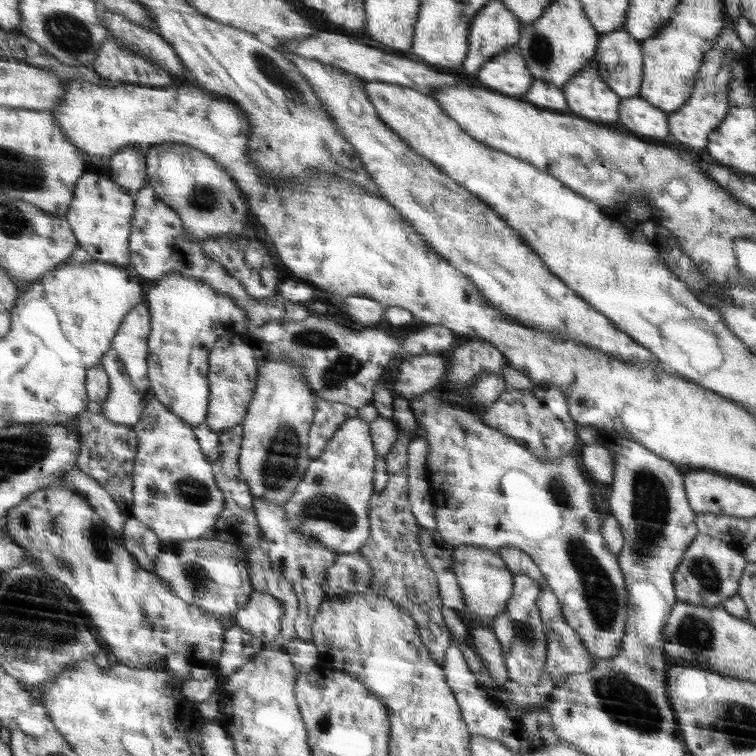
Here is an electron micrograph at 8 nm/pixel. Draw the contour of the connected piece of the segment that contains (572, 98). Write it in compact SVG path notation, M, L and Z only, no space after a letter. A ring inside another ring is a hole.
M592 59L588 67L578 71L564 85L563 92L574 114L595 123L614 122L618 120L618 106L621 106L622 98L602 80L596 66L598 61Z

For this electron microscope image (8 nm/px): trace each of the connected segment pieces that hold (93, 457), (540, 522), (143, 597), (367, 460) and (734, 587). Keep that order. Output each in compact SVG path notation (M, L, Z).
M87 411L84 415L72 420L72 425L83 434L83 452L78 460L78 468L98 479L123 509L124 515L134 519L136 458L139 454L138 431L133 425L118 424L101 414Z
M431 390L426 394L418 395L417 398L410 400L409 404L412 406L414 417L417 418L428 444L427 476L430 481L434 504L436 505L435 514L438 533L455 547L476 546L476 548L490 548L490 550L498 551L502 547L514 546L529 553L538 568L544 573L547 582L546 586L558 597L560 609L562 609L562 614L568 625L578 633L582 643L584 643L584 647L588 649L588 653L596 660L617 656L621 652L625 624L628 618L628 591L626 590L622 569L618 564L618 557L609 550L605 537L602 536L602 516L598 514L598 510L594 506L594 498L592 498L594 496L594 486L592 486L592 482L588 482L588 475L586 475L585 469L580 466L580 462L574 458L573 452L562 455L558 459L552 459L552 461L542 461L527 446L513 440L507 434L503 434L502 431L490 427L490 424L484 423L483 418L477 412L473 412L473 409L466 407L459 400L448 397L441 391Z
M66 481L34 492L11 511L9 523L7 528L14 540L28 549L41 564L46 562L46 570L58 576L80 600L84 600L84 606L92 616L96 616L92 620L100 626L102 638L108 642L106 649L110 649L121 664L140 669L163 667L171 652L184 654L194 664L204 664L223 654L226 628L220 619L174 595L173 589L156 571L150 572L138 562L124 546L123 537L94 509L90 499L72 489Z
M366 420L342 423L318 458L312 458L294 495L283 504L287 522L306 540L318 542L338 554L358 553L370 539L370 500L374 494L374 462L372 428Z
M699 532L674 572L677 599L684 604L720 607L731 595L738 595L741 576L747 566L744 552L734 549L726 541Z

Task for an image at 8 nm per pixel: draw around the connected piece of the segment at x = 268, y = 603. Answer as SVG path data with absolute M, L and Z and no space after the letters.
M253 591L245 607L235 612L236 625L248 631L250 635L260 637L271 644L280 636L282 614L284 614L282 601L266 591Z

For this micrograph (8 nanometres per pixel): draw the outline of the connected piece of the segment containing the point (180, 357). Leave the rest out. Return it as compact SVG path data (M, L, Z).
M170 272L162 280L156 281L156 284L150 288L146 300L148 300L153 314L149 356L149 376L153 381L153 390L166 408L177 414L186 423L193 425L196 430L198 425L205 422L207 409L210 405L208 378L210 351L214 348L219 337L230 332L230 330L234 330L245 337L250 326L249 317L236 302L232 302L232 298L214 292L214 288L210 288L204 282L184 278L180 272Z

